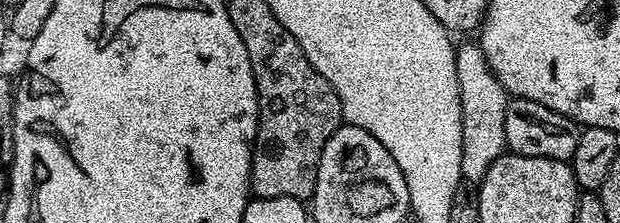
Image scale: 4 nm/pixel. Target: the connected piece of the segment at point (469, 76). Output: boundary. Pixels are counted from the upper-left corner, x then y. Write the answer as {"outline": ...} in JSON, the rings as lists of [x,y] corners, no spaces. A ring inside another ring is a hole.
{"outline":[[[461,43],[456,47],[456,78],[460,84],[461,123],[463,124],[463,157],[460,160],[462,179],[480,183],[487,168],[506,149],[506,104],[509,96],[499,84],[486,62],[478,43]]]}

